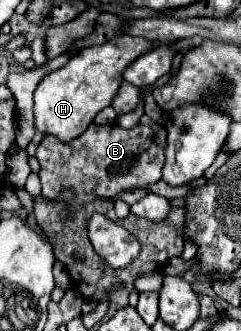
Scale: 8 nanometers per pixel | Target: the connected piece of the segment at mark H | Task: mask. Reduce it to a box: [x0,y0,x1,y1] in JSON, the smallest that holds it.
[34,35,150,141]

